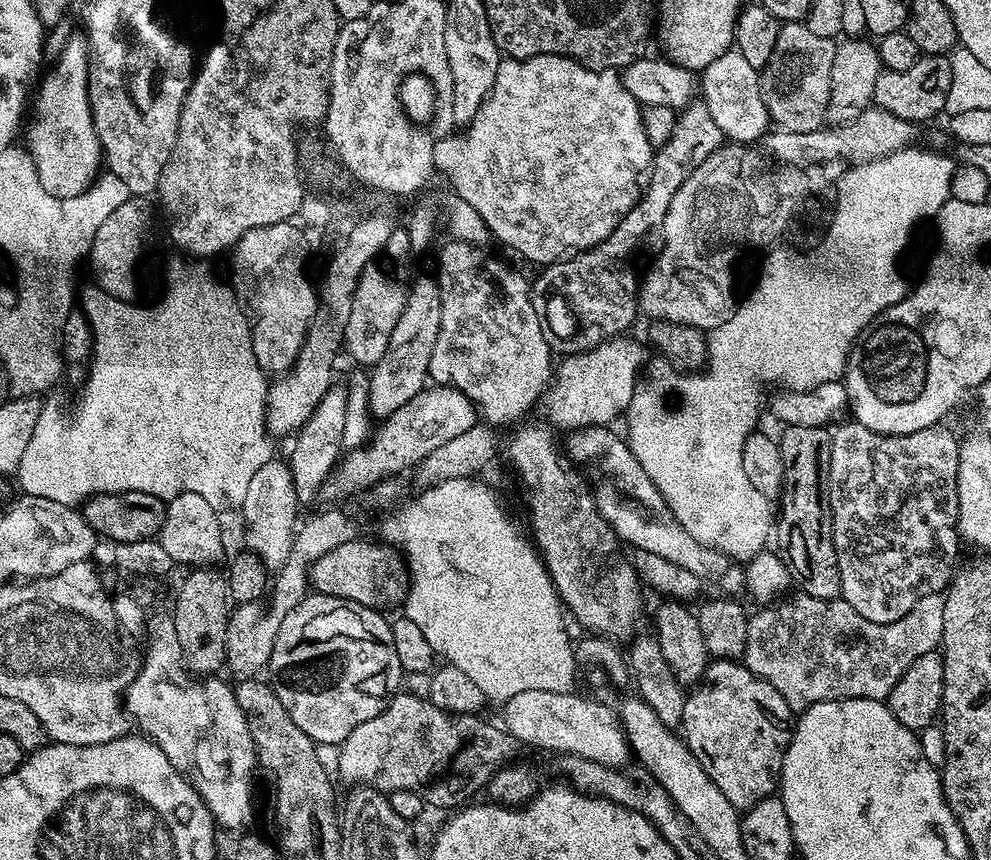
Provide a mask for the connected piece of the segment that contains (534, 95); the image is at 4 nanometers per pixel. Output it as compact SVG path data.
M531 56L525 60L501 59L497 78L493 88L481 104L472 122L463 129L461 136L444 136L432 145L432 163L435 171L440 172L452 183L452 188L459 199L470 202L482 220L486 222L488 231L496 236L508 248L521 252L528 260L533 260L539 266L555 264L557 260L565 259L569 254L585 252L596 244L603 242L620 224L637 200L642 195L642 185L652 171L654 149L650 138L646 138L644 129L644 113L641 104L626 90L621 73L616 70L597 70L586 68L570 56Z

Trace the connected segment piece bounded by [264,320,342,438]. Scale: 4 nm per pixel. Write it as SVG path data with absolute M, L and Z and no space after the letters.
M311 321L308 325L308 337L304 340L302 350L289 372L273 379L268 385L268 409L266 410L266 426L268 435L291 437L300 431L318 406L322 398L333 387L332 367L336 364L336 356L341 355L342 348L336 344L336 328L326 322Z

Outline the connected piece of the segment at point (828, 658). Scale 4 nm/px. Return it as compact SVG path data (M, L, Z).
M796 594L793 600L781 599L771 606L761 607L760 612L752 612L748 617L746 646L742 663L755 676L770 682L778 694L793 709L803 710L811 704L831 700L866 698L867 700L887 701L890 690L898 682L909 666L922 654L937 651L940 643L940 609L942 600L939 595L922 598L898 622L879 624L870 622L854 610L843 598L823 600L803 594Z

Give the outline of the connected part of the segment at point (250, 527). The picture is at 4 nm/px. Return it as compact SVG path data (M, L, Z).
M274 458L253 475L240 507L247 532L245 547L255 553L269 571L279 571L289 558L290 548L298 527L296 512L300 510L291 465Z

